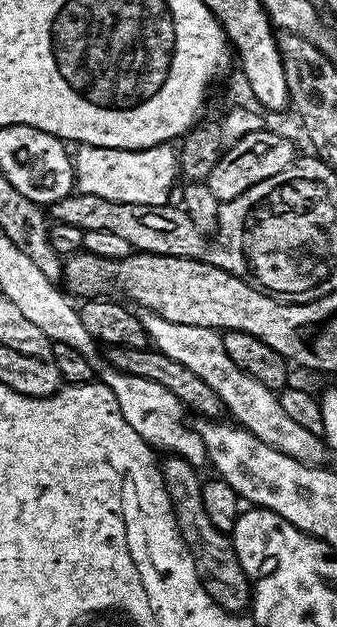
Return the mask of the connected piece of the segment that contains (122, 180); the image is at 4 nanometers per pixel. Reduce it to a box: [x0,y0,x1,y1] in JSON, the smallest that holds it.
[75,144,179,204]

